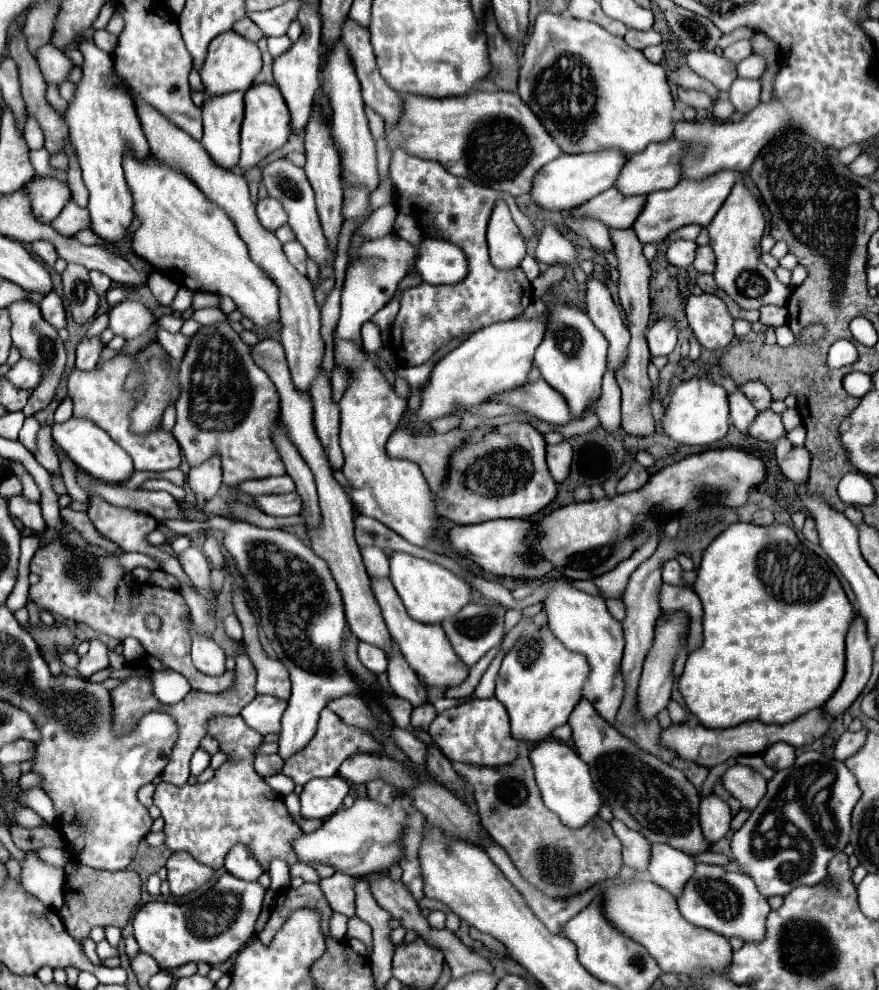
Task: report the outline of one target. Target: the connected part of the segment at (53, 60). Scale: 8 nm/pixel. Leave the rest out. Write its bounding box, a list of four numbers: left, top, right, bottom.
[37,44,73,86]

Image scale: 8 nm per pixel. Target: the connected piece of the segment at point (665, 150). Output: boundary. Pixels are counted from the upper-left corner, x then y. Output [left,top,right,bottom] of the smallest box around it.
[615,140,683,196]

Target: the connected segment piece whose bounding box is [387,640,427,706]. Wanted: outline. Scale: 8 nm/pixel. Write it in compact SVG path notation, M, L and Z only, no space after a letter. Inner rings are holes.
M395 640L391 642L387 678L389 678L389 686L391 686L391 690L393 690L395 696L409 700L413 706L421 706L421 704L427 702L427 688L425 688L425 684L409 668L409 664L401 656Z

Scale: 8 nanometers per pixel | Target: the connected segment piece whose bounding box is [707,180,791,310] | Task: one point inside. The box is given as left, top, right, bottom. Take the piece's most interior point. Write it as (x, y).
(735, 232)

